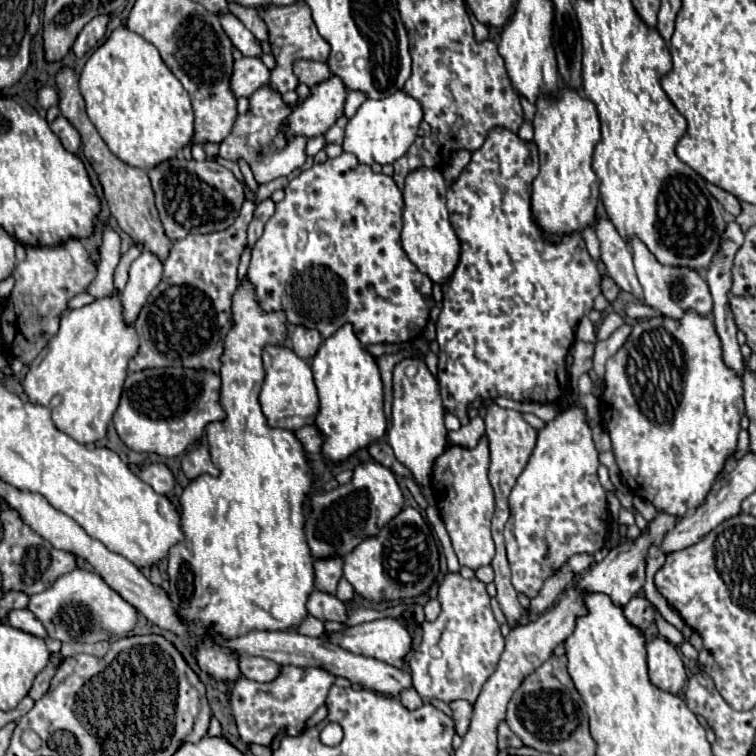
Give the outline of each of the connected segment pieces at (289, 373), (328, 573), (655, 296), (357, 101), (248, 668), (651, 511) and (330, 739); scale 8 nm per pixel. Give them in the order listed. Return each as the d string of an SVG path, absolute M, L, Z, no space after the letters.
M286 344L266 346L262 352L262 360L264 360L266 376L260 390L260 406L268 420L268 426L298 430L302 426L312 424L318 412L318 396L316 396L312 370L308 368L308 364L302 358L298 358L292 352L292 348L288 348Z
M340 558L316 560L314 572L316 572L316 590L336 594L336 584L342 578L342 560Z
M632 240L632 256L634 256L638 280L644 290L644 300L648 306L652 306L654 310L660 310L662 316L668 316L672 320L680 320L686 310L694 310L700 316L712 314L712 294L708 290L708 284L698 272L688 268L662 266L640 240Z
M348 92L346 102L344 102L344 116L352 118L364 100L366 100L366 96L362 92Z
M240 656L240 672L256 682L272 682L280 676L282 666L260 656Z
M636 498L634 500L634 504L636 504L636 510L648 520L648 522L652 522L652 520L656 520L656 516L658 516L658 512L656 512L656 508L652 506L652 504L648 504L646 500L642 500L642 498Z
M326 724L322 734L320 734L320 738L322 738L322 742L326 746L336 746L344 738L344 732L342 732L342 728L338 724Z

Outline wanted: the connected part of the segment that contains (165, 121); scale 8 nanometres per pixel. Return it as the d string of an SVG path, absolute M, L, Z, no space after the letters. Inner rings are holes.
M116 28L110 38L86 60L80 74L80 92L86 100L86 112L96 126L98 134L106 146L122 162L134 168L152 170L164 160L176 158L176 154L192 142L194 136L194 110L188 92L182 88L180 80L162 62L158 50L146 42L142 36L130 32L128 28Z

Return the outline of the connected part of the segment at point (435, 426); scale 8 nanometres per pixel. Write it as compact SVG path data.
M404 358L394 368L394 404L392 404L392 426L388 430L388 442L394 456L404 464L418 486L430 488L432 464L436 456L446 450L446 428L444 428L444 406L438 392L436 378L428 372L424 360Z

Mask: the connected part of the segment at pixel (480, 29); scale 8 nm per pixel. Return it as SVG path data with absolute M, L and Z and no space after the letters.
M467 7L468 15L470 16L470 21L472 22L472 26L474 28L474 35L476 40L481 42L482 40L485 40L489 37L489 29L488 27L484 26L483 24L480 24L475 16L472 14L471 10Z

